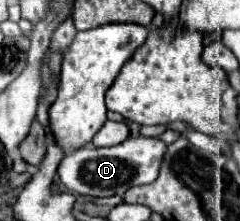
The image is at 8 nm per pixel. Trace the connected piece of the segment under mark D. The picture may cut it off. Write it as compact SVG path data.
M135 137L127 139L115 147L93 147L85 145L81 149L75 149L63 157L59 163L59 179L61 183L75 195L85 197L111 197L111 195L123 195L127 189L137 185L147 185L157 179L159 163L165 155L167 145L159 139L149 137Z

